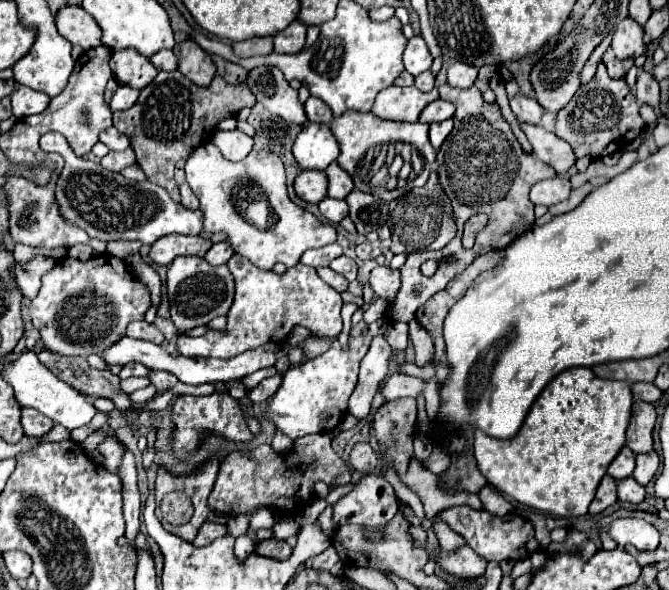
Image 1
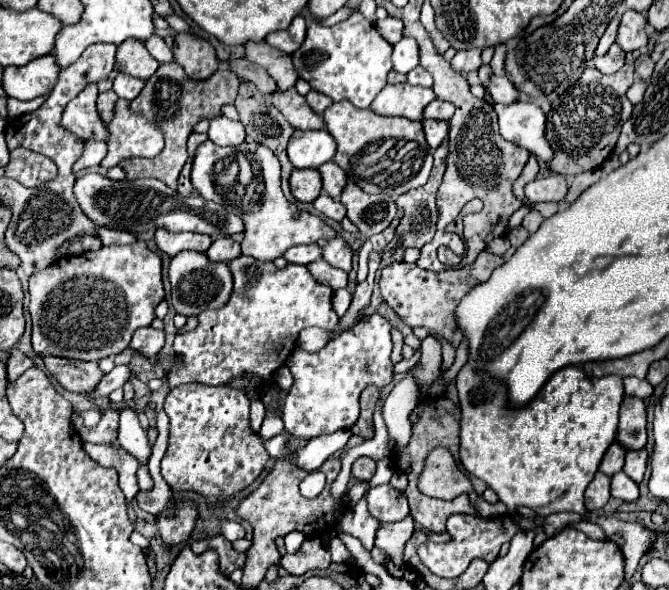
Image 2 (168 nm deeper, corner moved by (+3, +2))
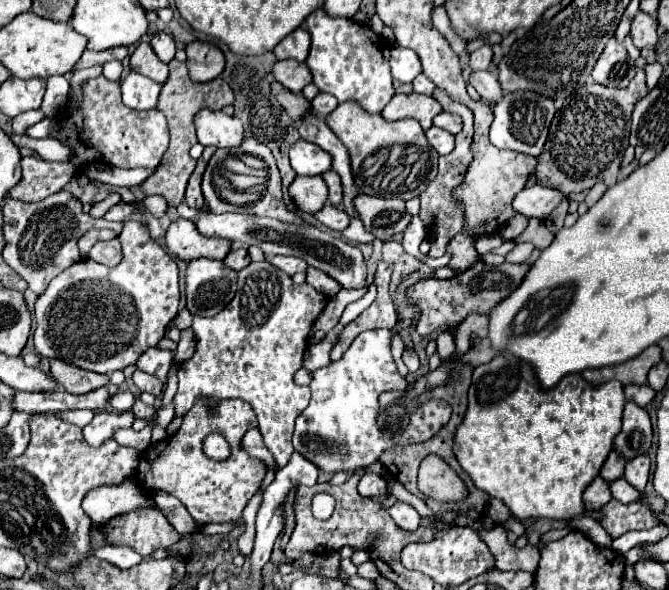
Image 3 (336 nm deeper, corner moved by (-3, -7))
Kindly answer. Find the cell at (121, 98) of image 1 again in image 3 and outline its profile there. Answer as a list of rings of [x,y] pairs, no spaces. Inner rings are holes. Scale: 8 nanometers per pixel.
[[[130,72],[122,82],[122,102],[128,106],[128,108],[134,108],[134,110],[152,110],[156,106],[156,100],[158,100],[158,94],[160,94],[160,86],[142,76],[142,74],[134,74]]]

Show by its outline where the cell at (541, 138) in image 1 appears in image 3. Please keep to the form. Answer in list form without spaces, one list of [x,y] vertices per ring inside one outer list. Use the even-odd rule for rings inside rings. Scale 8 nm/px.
[[[536,92],[506,94],[494,106],[494,122],[490,126],[490,142],[496,148],[508,148],[508,150],[530,154],[530,156],[538,158],[542,154],[552,118],[554,118],[554,102],[550,98],[538,96]]]

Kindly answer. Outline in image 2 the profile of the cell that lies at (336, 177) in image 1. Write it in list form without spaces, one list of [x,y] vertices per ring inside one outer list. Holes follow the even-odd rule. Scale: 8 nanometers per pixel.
[[[334,161],[324,163],[318,171],[322,173],[322,189],[324,189],[332,199],[338,201],[344,185],[346,185],[346,173],[344,173]]]

